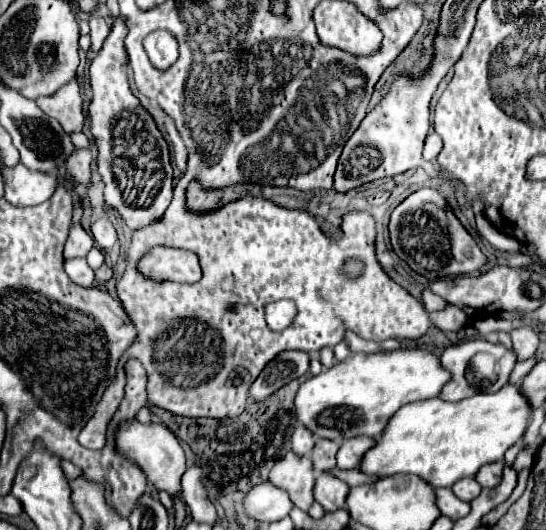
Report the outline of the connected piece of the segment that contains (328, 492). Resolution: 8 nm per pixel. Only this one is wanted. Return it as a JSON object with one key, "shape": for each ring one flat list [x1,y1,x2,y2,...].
{"shape":[[320,474,314,486,314,500,324,508,324,512,336,512,346,506,348,486,332,474]]}

